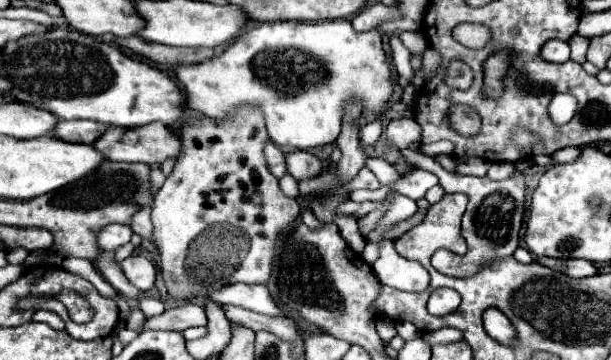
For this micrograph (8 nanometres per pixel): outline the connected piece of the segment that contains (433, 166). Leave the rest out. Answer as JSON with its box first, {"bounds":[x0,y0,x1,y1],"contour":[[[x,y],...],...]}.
{"bounds":[403,151,525,277],"contour":[[[403,151],[407,161],[417,169],[427,170],[439,177],[439,185],[445,189],[445,193],[465,193],[469,197],[467,211],[463,215],[461,235],[467,241],[467,253],[463,256],[456,255],[445,249],[437,250],[431,257],[431,265],[449,277],[471,277],[483,267],[491,265],[493,261],[501,257],[511,257],[515,249],[519,247],[519,233],[523,227],[523,215],[525,215],[525,177],[521,171],[515,169],[515,175],[511,175],[505,181],[491,181],[489,177],[467,177],[459,173],[445,171],[437,161],[431,157],[419,153],[419,151]]]}

